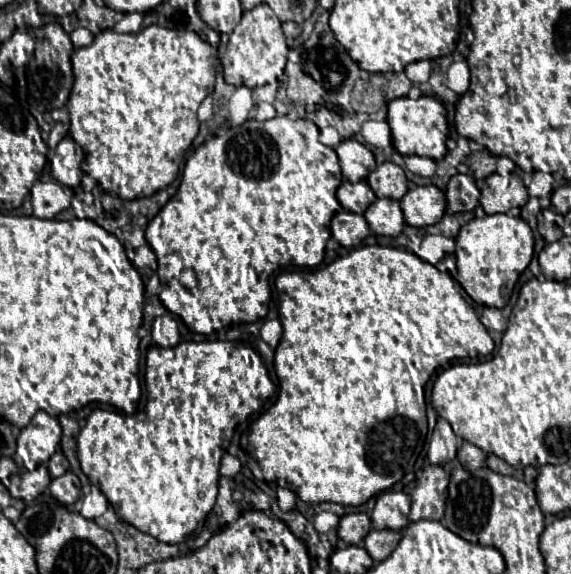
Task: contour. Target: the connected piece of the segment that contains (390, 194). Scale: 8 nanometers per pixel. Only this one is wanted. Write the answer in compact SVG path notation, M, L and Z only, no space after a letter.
M382 163L368 175L368 185L376 193L376 197L402 199L408 191L408 179L404 171L396 163Z

